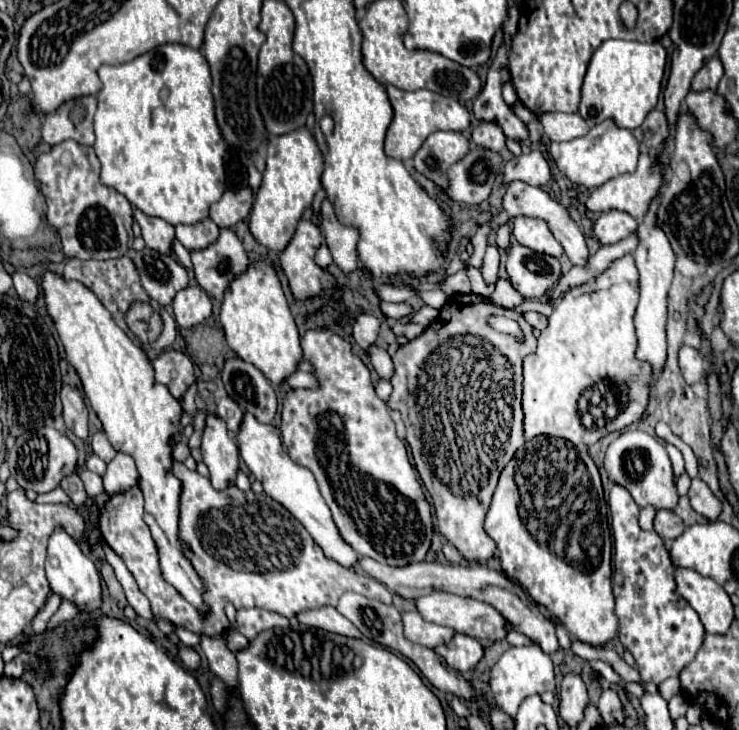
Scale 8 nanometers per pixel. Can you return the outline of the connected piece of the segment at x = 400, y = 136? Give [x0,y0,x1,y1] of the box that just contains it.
[384,86,470,160]

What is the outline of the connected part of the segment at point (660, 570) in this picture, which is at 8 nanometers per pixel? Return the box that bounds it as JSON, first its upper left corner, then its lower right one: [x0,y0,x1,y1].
[608,484,704,684]

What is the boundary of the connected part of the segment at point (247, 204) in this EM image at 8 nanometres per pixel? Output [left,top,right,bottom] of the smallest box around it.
[210,186,254,228]

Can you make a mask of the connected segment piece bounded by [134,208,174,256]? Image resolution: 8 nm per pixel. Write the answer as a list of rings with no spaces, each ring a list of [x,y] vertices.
[[[134,208],[134,218],[140,224],[142,238],[150,250],[156,250],[160,254],[174,254],[172,242],[174,242],[174,228],[172,224],[164,224],[164,220],[156,220],[150,216],[144,216],[138,208]]]

